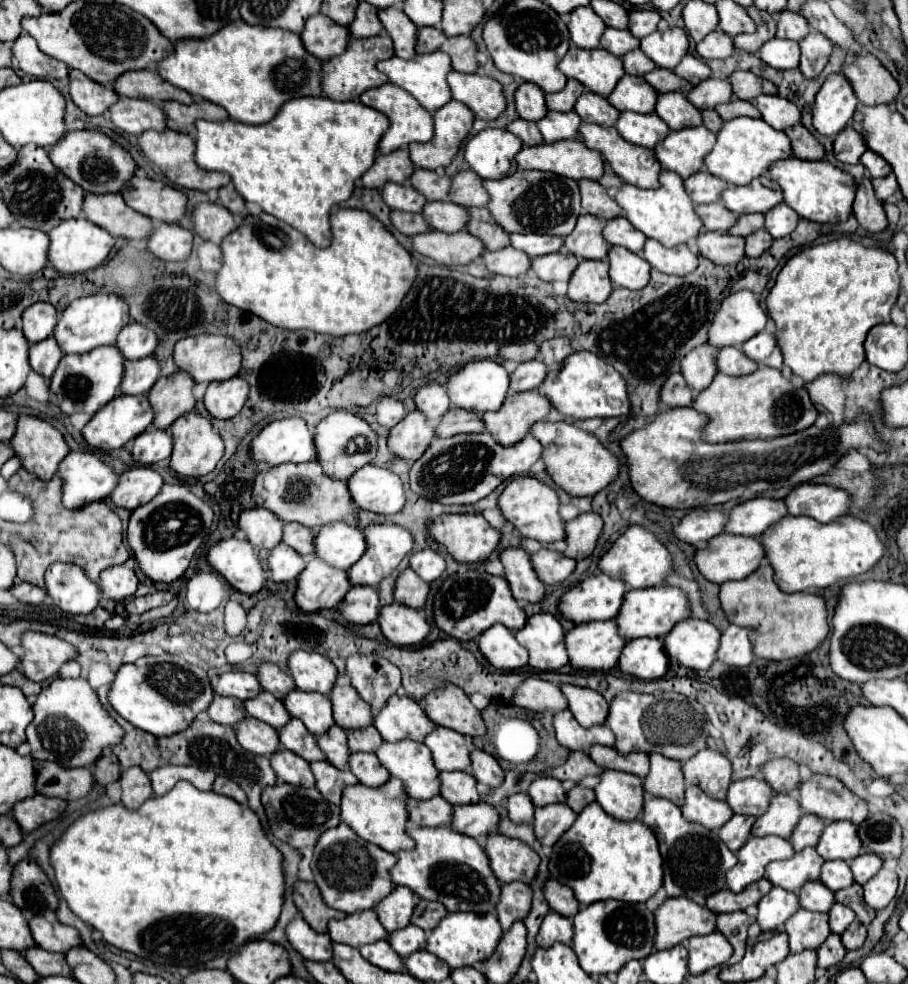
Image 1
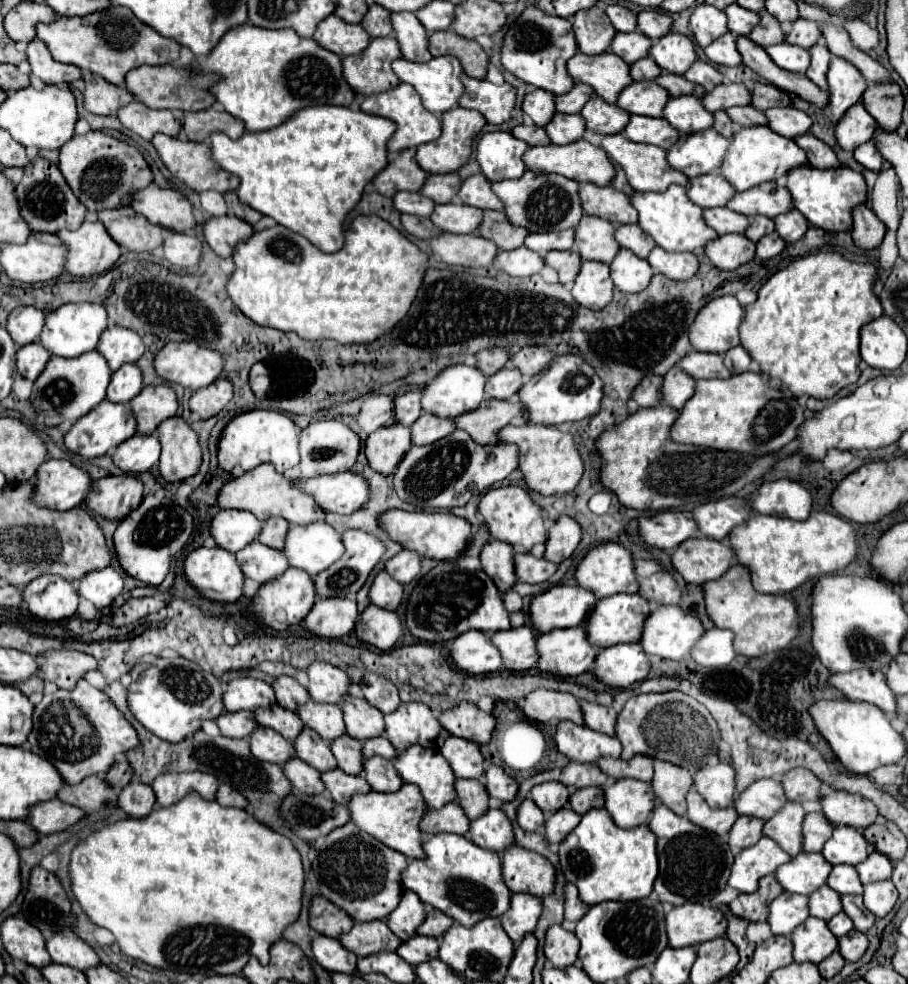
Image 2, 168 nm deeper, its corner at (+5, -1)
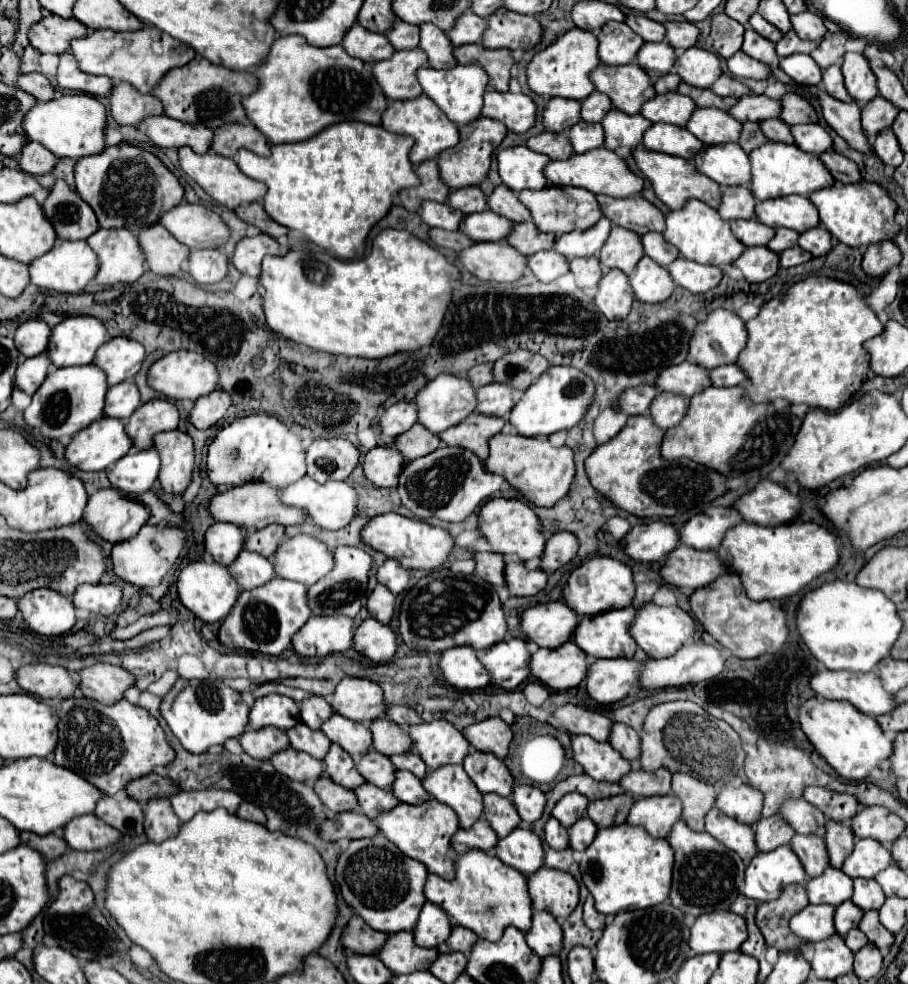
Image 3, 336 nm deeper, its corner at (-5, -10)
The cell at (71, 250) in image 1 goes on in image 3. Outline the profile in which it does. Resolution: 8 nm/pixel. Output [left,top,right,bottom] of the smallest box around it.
[87,229,147,285]

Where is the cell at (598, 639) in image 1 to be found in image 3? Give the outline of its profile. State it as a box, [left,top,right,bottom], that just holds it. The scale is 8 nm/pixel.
[529,641,587,691]

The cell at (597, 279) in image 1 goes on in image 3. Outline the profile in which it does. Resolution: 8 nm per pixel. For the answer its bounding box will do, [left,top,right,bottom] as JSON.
[595,269,635,319]

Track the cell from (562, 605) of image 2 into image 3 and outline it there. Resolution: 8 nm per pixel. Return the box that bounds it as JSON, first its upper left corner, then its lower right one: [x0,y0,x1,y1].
[521,601,579,649]

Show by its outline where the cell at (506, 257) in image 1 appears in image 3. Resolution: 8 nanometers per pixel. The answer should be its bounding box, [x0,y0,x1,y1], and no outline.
[529,249,569,283]

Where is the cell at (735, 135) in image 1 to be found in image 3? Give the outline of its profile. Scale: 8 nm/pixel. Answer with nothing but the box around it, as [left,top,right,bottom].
[749,143,835,201]

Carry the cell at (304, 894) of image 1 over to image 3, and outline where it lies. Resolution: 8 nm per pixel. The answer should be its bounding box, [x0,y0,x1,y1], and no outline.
[343,915,389,955]

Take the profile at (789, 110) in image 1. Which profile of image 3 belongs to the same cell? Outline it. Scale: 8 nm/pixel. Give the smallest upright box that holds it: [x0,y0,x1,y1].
[791,123,833,155]

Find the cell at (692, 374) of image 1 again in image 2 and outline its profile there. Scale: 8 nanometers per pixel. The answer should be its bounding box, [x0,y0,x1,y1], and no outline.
[663,366,695,408]

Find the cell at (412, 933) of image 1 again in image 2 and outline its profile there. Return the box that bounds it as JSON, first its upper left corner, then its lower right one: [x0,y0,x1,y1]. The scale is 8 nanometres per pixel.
[397,936,439,966]

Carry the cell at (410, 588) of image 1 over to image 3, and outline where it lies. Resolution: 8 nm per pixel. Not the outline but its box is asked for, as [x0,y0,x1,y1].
[367,585,395,623]

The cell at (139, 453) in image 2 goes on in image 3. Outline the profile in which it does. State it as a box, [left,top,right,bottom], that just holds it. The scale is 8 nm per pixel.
[107,449,159,495]

